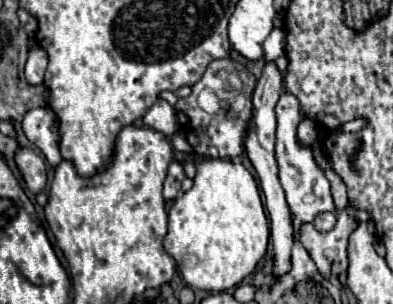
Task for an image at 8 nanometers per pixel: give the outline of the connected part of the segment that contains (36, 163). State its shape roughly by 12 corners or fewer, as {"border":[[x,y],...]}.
{"border":[[32,149],[16,153],[26,187],[36,195],[46,187],[46,163]]}

